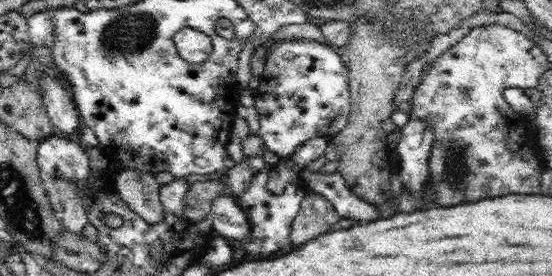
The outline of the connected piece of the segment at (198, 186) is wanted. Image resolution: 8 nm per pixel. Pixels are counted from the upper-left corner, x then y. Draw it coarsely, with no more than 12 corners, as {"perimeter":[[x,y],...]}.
{"perimeter":[[218,180],[189,184],[184,218],[196,223],[211,214],[216,197],[228,192]]}

